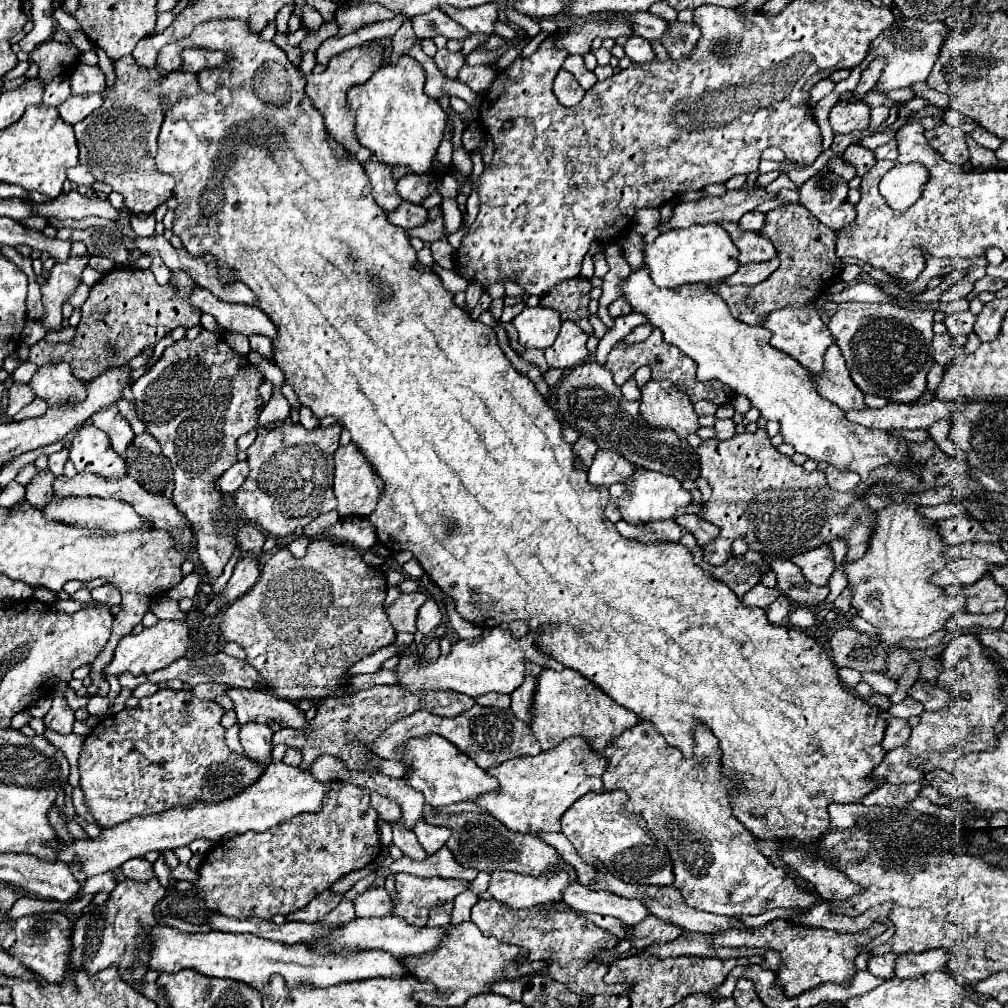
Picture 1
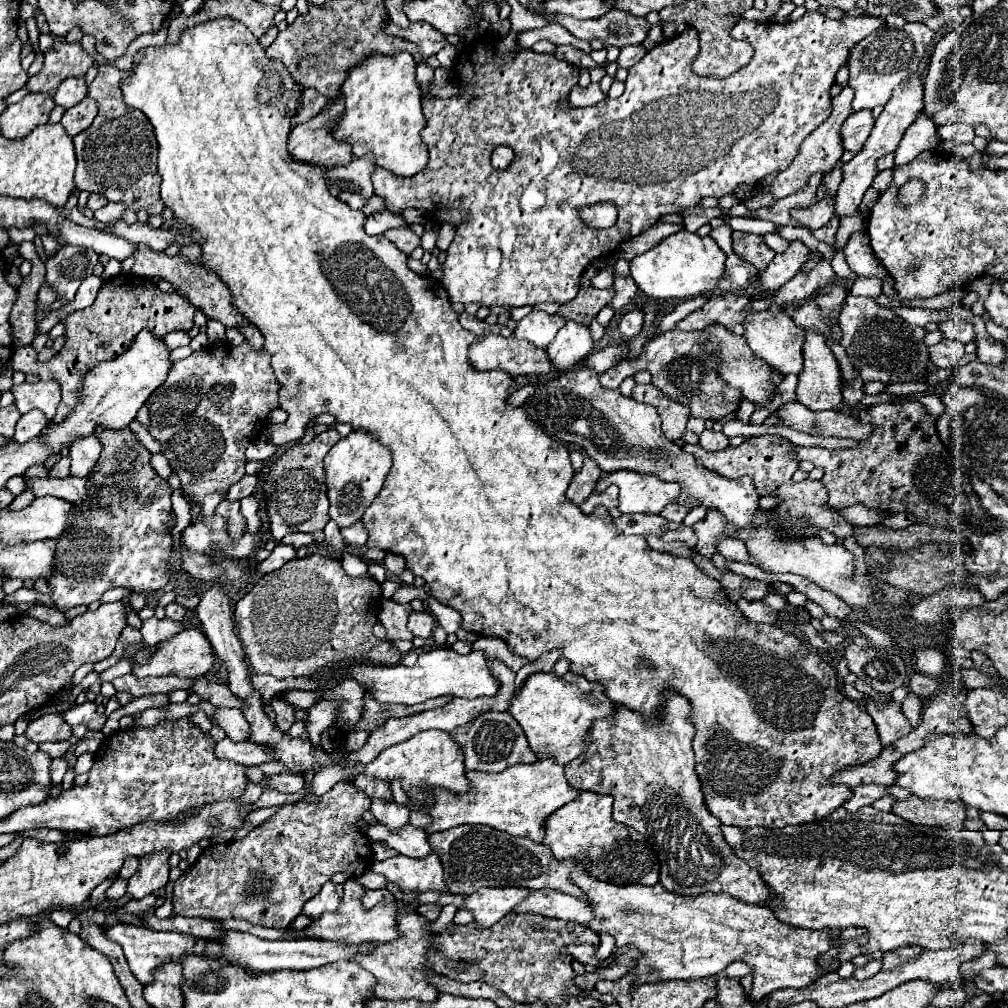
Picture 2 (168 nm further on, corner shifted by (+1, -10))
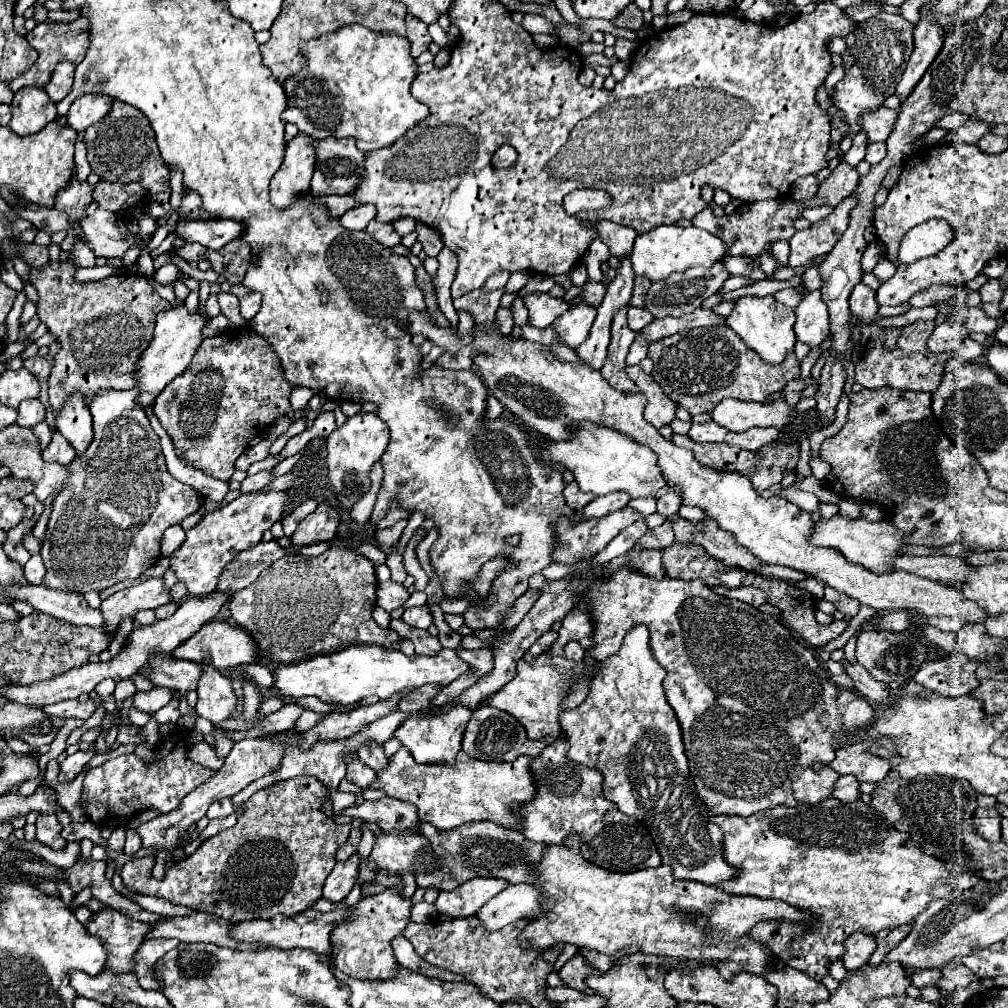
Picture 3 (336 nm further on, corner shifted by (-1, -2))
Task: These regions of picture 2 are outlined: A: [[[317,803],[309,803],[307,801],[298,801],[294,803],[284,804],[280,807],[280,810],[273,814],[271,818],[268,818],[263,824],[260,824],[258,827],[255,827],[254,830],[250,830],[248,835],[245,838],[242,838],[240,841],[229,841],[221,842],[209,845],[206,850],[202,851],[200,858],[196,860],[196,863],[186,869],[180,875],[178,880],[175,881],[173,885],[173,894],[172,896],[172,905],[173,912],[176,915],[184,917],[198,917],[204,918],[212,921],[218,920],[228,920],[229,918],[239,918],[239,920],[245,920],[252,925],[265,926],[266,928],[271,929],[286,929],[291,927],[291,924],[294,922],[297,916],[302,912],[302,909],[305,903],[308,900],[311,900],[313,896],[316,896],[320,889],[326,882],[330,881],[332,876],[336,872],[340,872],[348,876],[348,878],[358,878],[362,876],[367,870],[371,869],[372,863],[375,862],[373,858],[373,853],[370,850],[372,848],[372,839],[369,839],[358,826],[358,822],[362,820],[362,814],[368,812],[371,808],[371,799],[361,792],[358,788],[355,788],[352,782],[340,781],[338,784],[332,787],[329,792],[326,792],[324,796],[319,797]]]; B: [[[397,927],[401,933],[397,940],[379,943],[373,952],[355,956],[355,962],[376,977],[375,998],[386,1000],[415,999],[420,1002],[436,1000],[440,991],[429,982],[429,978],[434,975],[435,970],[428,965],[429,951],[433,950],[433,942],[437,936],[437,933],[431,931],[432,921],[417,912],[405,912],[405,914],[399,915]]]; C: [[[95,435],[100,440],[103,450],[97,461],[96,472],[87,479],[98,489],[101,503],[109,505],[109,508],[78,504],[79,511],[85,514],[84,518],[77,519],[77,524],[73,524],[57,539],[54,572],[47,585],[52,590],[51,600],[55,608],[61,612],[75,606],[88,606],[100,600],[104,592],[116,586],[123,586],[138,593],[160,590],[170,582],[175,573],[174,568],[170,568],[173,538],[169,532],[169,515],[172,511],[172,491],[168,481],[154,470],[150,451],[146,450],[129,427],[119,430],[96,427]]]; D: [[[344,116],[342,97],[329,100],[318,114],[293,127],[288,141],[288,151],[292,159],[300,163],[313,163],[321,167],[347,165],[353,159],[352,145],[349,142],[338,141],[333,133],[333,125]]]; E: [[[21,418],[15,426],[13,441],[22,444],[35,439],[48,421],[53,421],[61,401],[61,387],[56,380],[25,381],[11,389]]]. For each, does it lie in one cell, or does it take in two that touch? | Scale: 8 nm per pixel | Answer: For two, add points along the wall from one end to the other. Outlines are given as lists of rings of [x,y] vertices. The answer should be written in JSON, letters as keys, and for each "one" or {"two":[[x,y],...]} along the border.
{"A":"one","B":"one","C":"one","D":"one","E":{"two":[[20,414],[36,408],[48,420]]}}

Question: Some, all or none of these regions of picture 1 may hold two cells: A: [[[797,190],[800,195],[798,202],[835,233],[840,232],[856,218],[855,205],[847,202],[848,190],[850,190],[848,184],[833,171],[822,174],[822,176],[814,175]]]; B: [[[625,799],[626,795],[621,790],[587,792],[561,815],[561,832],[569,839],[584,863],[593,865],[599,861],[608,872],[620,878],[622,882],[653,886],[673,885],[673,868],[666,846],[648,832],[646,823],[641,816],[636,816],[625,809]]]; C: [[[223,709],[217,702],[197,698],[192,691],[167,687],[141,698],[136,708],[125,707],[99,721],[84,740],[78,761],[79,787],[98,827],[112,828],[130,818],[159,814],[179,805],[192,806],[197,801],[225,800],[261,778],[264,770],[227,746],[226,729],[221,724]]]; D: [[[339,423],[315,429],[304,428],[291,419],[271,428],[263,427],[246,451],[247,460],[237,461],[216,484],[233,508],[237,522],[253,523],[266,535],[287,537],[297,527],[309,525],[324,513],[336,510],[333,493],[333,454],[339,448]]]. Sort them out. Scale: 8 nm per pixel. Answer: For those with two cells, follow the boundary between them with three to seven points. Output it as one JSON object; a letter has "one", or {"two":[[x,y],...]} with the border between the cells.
{"A":"one","B":"one","C":"one","D":{"two":[[246,461],[249,468],[248,475],[242,484],[227,496]]}}

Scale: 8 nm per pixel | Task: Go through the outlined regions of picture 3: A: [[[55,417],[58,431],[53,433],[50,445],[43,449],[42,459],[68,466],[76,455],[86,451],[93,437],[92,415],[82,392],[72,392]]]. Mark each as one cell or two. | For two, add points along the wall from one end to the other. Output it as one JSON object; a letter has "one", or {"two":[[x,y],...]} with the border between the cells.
{"A":{"two":[[57,432],[71,445],[77,454]]}}

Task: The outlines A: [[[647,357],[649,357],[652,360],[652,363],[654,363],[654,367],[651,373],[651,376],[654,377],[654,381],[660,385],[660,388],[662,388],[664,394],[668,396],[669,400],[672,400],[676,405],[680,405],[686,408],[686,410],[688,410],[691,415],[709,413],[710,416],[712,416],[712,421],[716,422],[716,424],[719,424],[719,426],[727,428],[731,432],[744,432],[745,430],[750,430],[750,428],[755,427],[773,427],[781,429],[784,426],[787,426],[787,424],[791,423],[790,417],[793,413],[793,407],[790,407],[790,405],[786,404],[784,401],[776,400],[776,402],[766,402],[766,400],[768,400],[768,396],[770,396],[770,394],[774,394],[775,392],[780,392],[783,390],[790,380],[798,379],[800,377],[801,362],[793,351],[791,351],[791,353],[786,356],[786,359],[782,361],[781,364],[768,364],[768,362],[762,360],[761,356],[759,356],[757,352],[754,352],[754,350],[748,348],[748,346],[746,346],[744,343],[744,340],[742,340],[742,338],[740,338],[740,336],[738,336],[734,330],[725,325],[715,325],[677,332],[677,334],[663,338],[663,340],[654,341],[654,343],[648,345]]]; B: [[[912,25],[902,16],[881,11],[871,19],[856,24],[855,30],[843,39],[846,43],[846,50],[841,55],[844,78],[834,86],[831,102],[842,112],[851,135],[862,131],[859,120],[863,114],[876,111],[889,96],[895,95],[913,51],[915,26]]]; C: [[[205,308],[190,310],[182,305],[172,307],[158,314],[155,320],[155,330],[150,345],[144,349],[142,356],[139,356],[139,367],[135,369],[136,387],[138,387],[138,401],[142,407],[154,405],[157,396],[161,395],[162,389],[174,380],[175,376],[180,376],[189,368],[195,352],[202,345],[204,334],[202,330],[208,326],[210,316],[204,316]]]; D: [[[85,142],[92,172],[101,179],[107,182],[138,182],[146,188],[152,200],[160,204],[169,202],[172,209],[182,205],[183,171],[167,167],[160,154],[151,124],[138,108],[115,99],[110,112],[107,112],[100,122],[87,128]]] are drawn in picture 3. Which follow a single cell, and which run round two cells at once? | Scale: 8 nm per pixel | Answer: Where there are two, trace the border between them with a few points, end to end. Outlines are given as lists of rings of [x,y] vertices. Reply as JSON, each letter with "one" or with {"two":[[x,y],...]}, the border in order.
{"A":{"two":[[765,402],[724,397],[709,413]]},"B":"one","C":"one","D":{"two":[[171,169],[168,177],[170,188],[169,201]]}}

